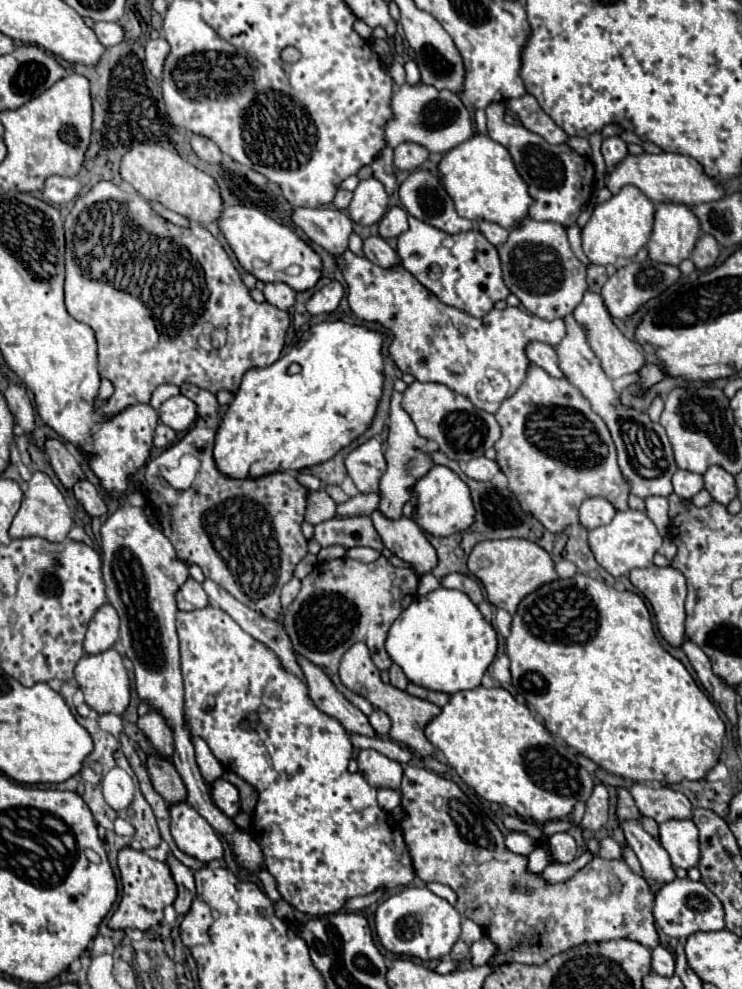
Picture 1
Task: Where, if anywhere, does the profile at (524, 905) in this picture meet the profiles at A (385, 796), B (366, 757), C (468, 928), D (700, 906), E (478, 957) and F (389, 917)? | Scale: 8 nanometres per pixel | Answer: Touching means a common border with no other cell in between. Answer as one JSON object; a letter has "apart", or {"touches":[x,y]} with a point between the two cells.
{"A":{"touches":[400,798]},"B":{"touches":[402,777]},"C":{"touches":[476,924]},"D":{"touches":[652,911]},"E":{"touches":[492,944]},"F":{"touches":[457,911]}}

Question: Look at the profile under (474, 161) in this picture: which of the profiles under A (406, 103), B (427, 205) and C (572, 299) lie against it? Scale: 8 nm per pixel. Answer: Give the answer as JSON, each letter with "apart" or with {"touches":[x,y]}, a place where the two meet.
{"A":{"touches":[460,143]},"B":{"touches":[452,200]},"C":{"touches":[519,224]}}

